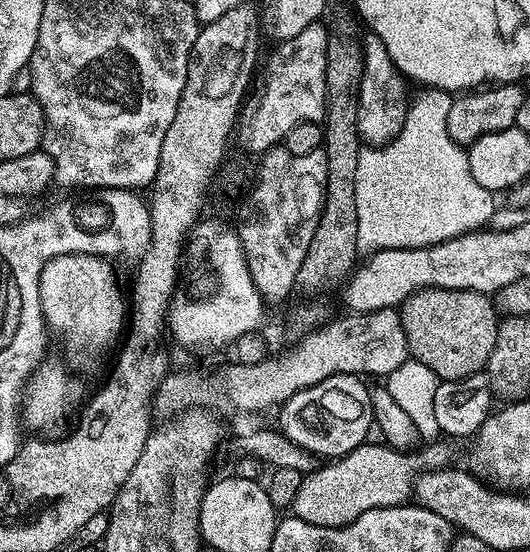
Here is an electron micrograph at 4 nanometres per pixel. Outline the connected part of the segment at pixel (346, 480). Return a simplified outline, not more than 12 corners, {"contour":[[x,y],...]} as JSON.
{"contour":[[366,441],[301,480],[294,516],[346,527],[401,507],[456,442],[417,453]]}

